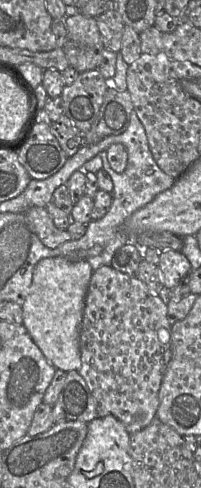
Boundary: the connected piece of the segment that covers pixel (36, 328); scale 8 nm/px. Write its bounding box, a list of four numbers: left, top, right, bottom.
[21,257,93,372]

